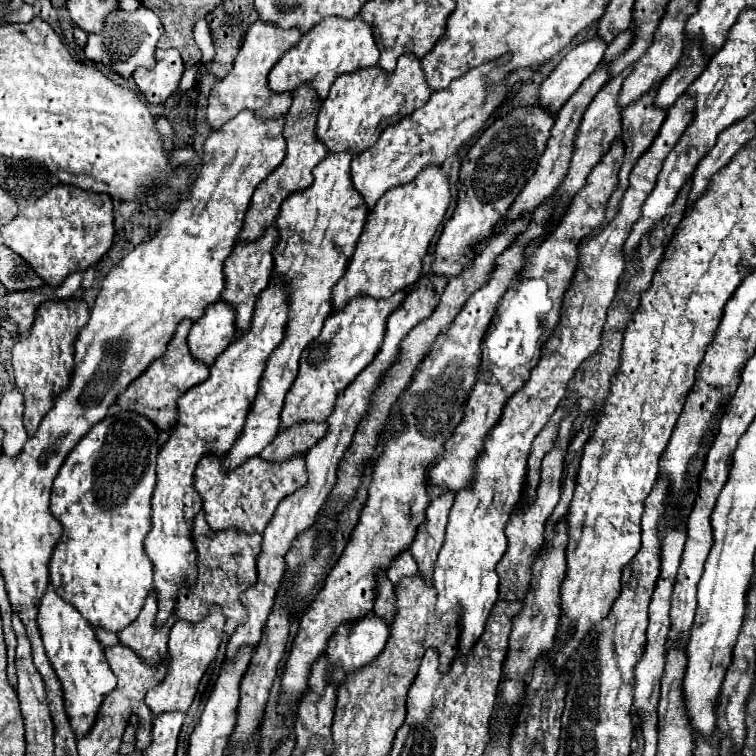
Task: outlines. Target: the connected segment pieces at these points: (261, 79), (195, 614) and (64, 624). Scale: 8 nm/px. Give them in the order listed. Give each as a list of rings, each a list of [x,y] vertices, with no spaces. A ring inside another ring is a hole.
[[[260,19],[248,29],[240,53],[234,59],[234,69],[224,79],[220,79],[210,91],[208,123],[212,129],[222,127],[224,121],[236,117],[236,113],[240,113],[242,109],[252,109],[256,111],[258,117],[266,119],[276,119],[288,113],[288,107],[292,103],[292,93],[290,91],[274,93],[268,87],[268,73],[284,55],[284,51],[288,51],[288,47],[292,47],[300,39],[300,35],[302,35],[300,29],[282,29],[274,23],[264,23]]]
[[[200,511],[194,517],[192,523],[192,541],[198,551],[198,575],[196,583],[190,587],[188,595],[180,595],[176,603],[176,615],[184,621],[200,621],[208,615],[208,609],[212,605],[224,607],[226,617],[236,619],[238,623],[244,623],[248,611],[240,601],[240,595],[256,583],[256,557],[260,553],[262,535],[252,533],[246,535],[238,529],[226,529],[226,531],[210,531],[204,513]]]
[[[52,589],[46,591],[40,601],[38,627],[42,633],[46,655],[64,689],[64,707],[70,717],[70,725],[74,733],[82,737],[90,731],[100,703],[104,701],[104,695],[112,691],[112,687],[116,687],[116,677],[112,675],[104,659],[104,647],[100,645],[94,627],[82,617],[76,607],[68,607],[68,603]]]

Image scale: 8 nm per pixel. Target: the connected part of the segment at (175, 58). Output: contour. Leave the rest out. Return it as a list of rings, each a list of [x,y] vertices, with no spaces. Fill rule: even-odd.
[[[158,49],[156,67],[134,71],[134,81],[148,103],[164,103],[180,85],[184,73],[184,61],[178,49]]]

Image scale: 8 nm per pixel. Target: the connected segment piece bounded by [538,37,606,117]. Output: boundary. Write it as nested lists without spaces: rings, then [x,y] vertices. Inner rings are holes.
[[[596,37],[574,47],[542,81],[538,105],[556,117],[560,107],[576,93],[582,81],[586,81],[602,63],[604,51],[606,43],[600,43]]]

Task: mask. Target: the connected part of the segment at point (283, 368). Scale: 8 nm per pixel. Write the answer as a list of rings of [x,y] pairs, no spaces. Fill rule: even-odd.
[[[352,151],[328,153],[328,157],[312,171],[314,183],[304,191],[292,193],[280,207],[280,215],[276,219],[276,225],[280,227],[280,247],[276,247],[274,273],[280,271],[282,275],[288,275],[290,283],[292,299],[288,331],[284,335],[284,343],[280,343],[280,347],[272,353],[272,359],[268,359],[264,379],[260,381],[260,395],[256,395],[256,403],[252,403],[252,415],[248,415],[248,423],[244,425],[240,439],[228,451],[226,467],[234,467],[252,455],[260,455],[262,449],[278,435],[280,411],[284,407],[284,397],[298,375],[300,353],[320,335],[326,317],[332,313],[332,287],[340,277],[344,277],[368,217],[364,197],[356,191],[356,187],[352,187],[352,157]]]

